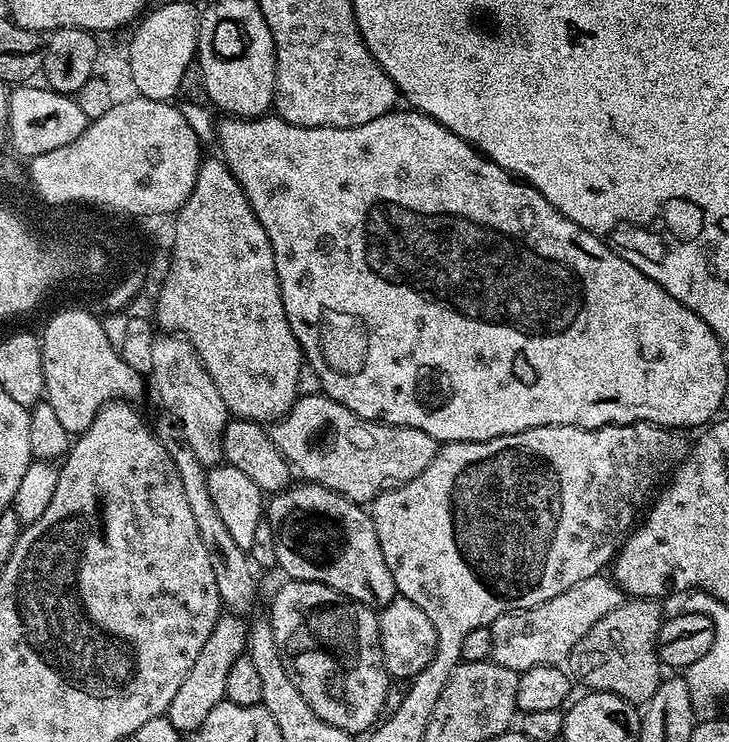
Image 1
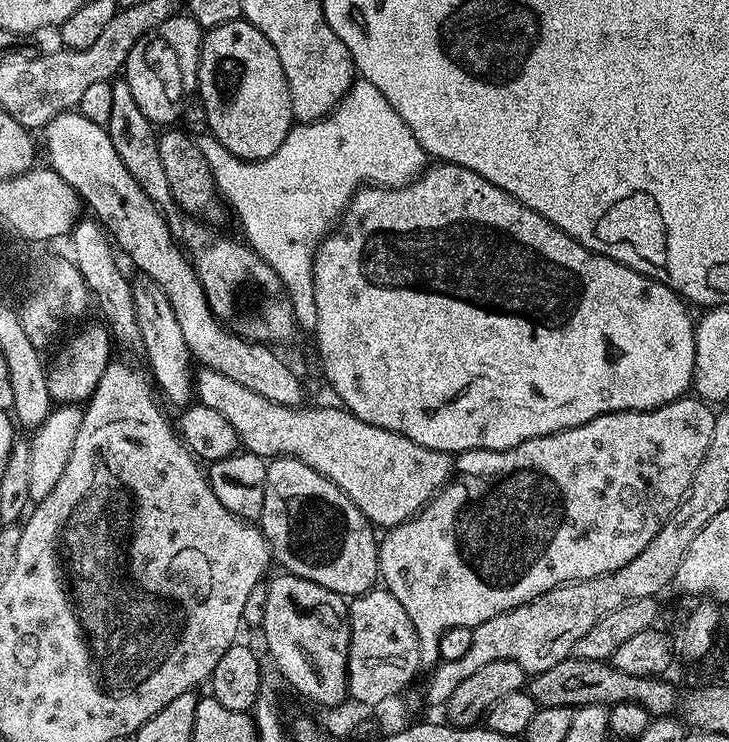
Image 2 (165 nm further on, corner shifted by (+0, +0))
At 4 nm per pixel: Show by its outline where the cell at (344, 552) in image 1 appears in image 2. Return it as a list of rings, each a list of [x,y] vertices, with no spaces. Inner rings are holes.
[[[278,456],[267,461],[268,469],[266,470],[266,494],[262,502],[262,514],[258,521],[258,527],[268,540],[268,546],[272,550],[272,554],[277,565],[281,564],[285,573],[297,576],[298,578],[306,578],[310,582],[314,582],[318,586],[322,586],[326,590],[330,590],[334,594],[345,598],[355,598],[363,592],[371,592],[377,587],[378,577],[380,575],[380,553],[378,551],[378,536],[374,531],[374,525],[362,514],[362,510],[358,510],[358,506],[354,506],[354,502],[350,502],[350,498],[338,486],[334,486],[334,482],[330,482],[330,478],[326,478],[322,474],[318,474],[318,470],[314,470],[310,466],[306,466],[306,462],[302,462],[293,456]]]

